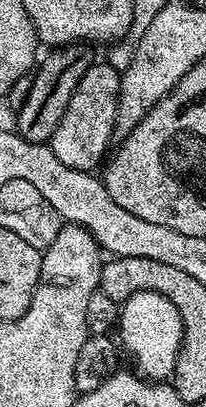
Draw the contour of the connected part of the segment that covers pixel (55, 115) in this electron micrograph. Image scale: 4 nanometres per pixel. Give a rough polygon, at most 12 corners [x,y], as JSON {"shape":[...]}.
{"shape":[[87,44],[53,48],[16,111],[18,134],[49,143],[80,77]]}

